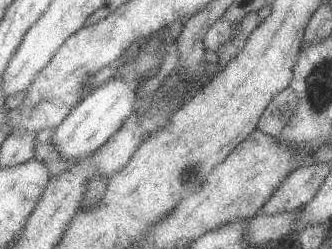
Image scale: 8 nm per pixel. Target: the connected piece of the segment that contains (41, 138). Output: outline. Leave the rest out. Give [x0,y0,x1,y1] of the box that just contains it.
[34,128,80,176]

